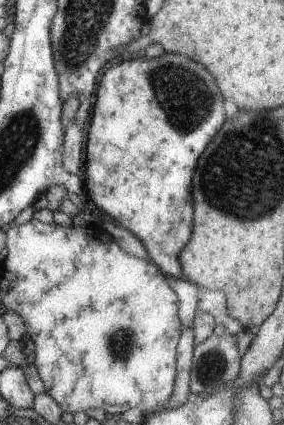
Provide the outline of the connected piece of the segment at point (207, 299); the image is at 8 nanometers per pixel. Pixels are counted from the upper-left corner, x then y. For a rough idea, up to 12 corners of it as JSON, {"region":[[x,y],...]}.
{"region":[[202,291],[196,313],[210,313],[228,333],[244,330],[228,315],[223,291]]}

